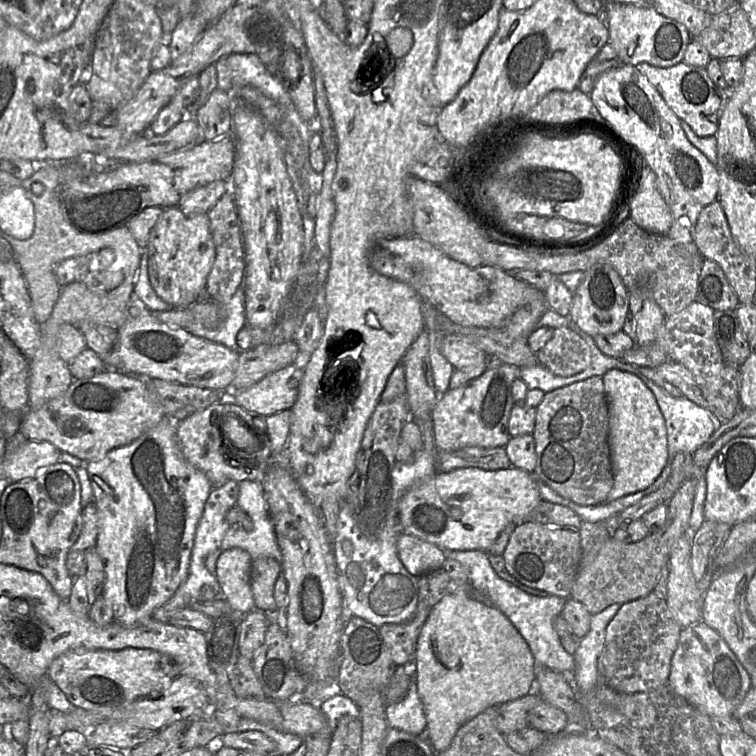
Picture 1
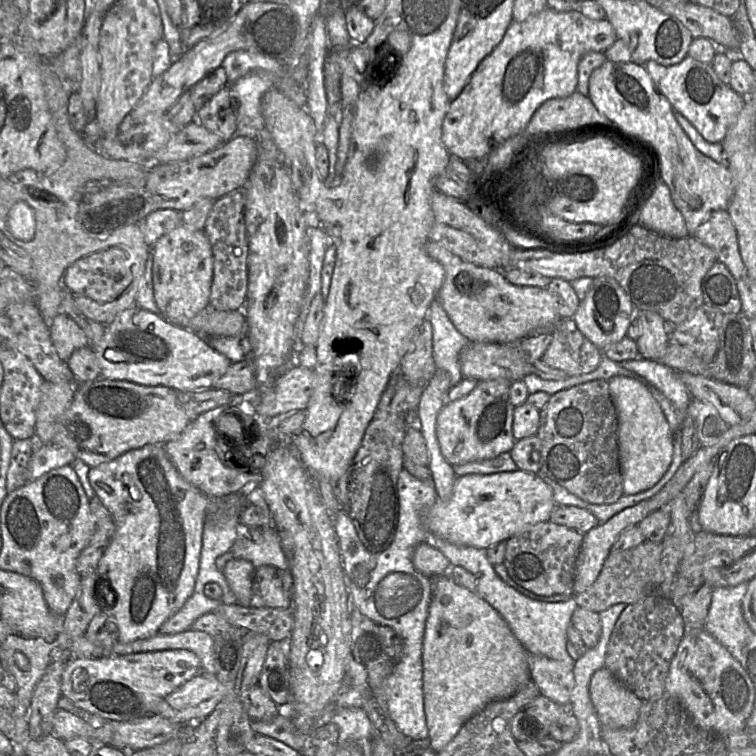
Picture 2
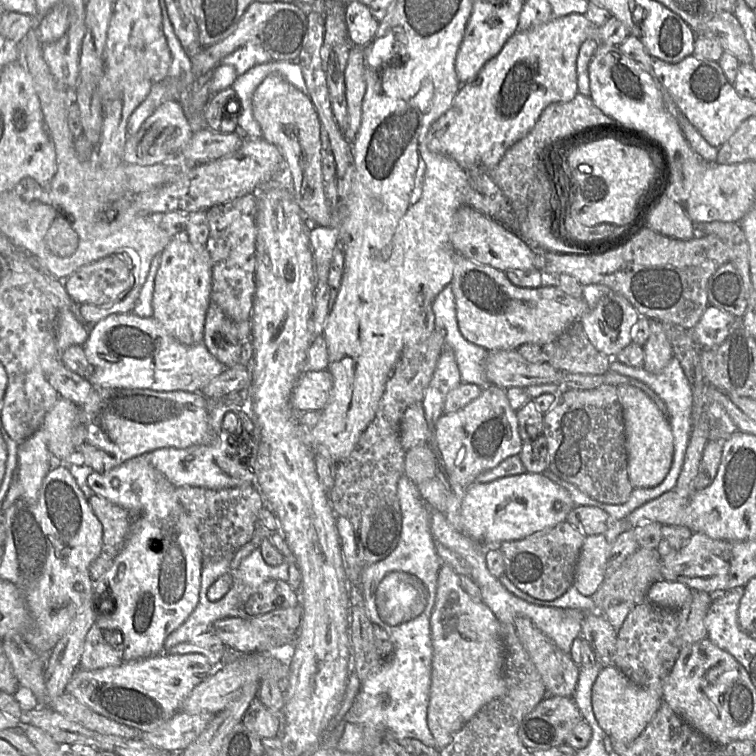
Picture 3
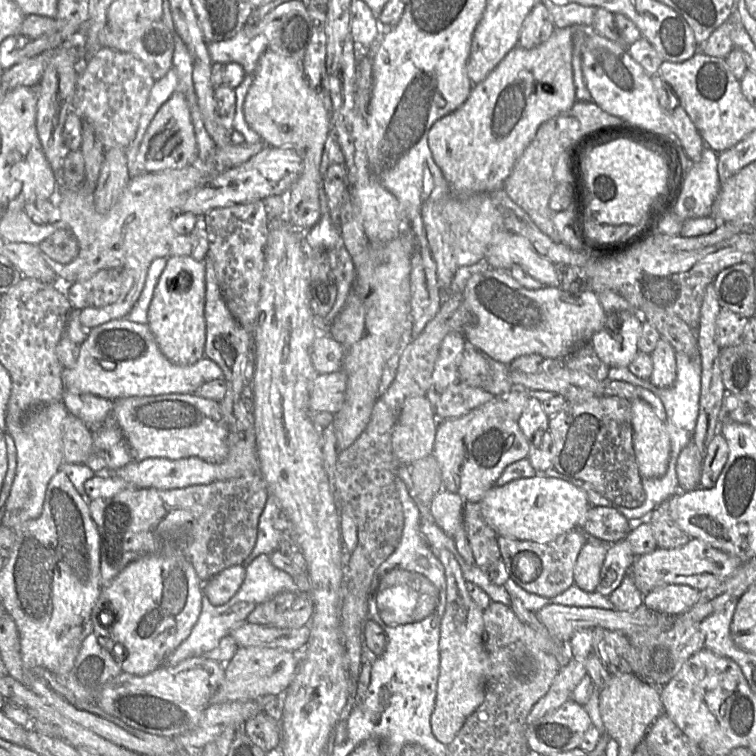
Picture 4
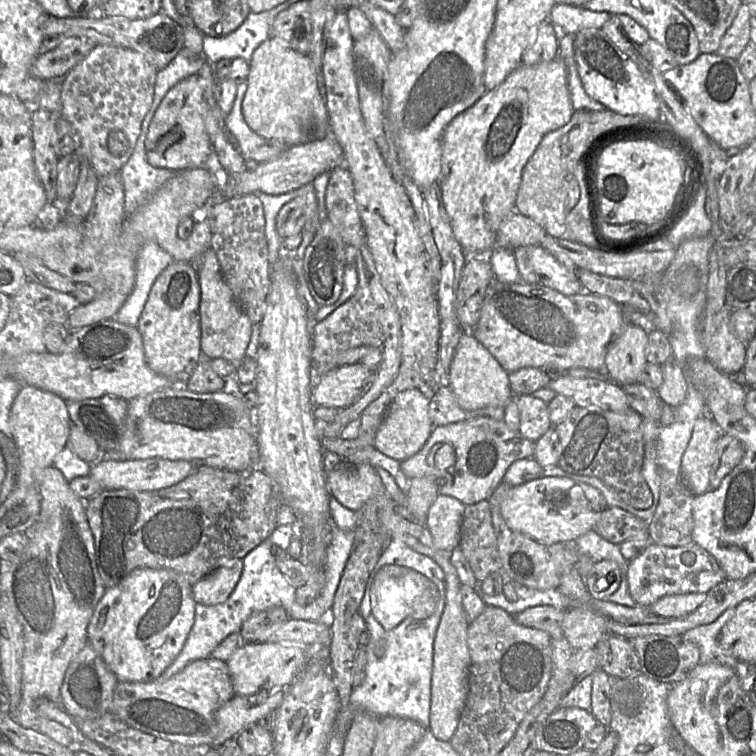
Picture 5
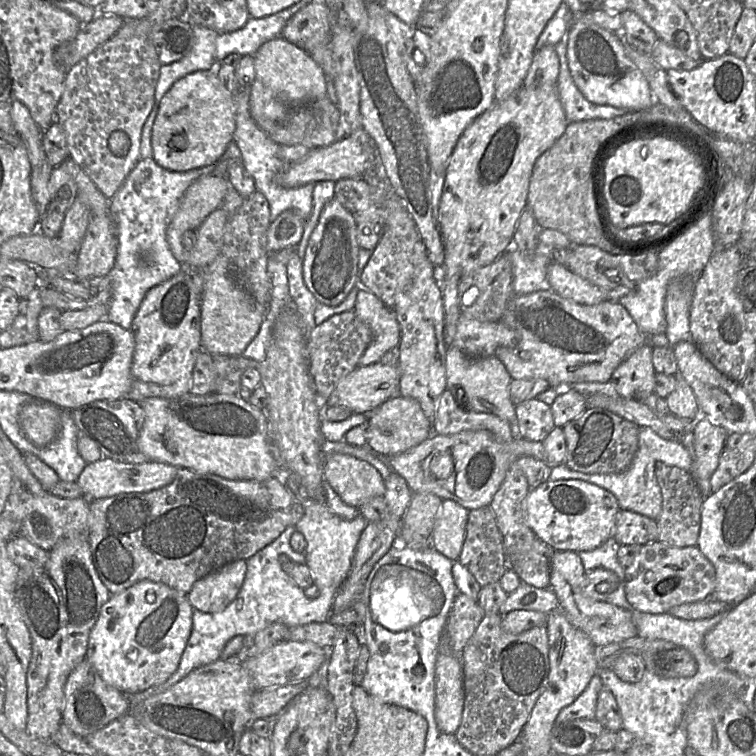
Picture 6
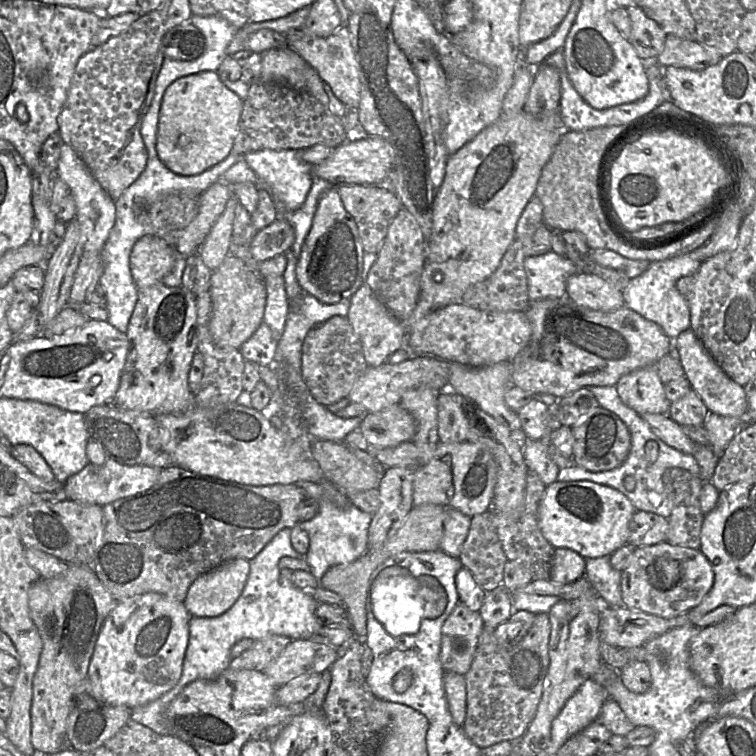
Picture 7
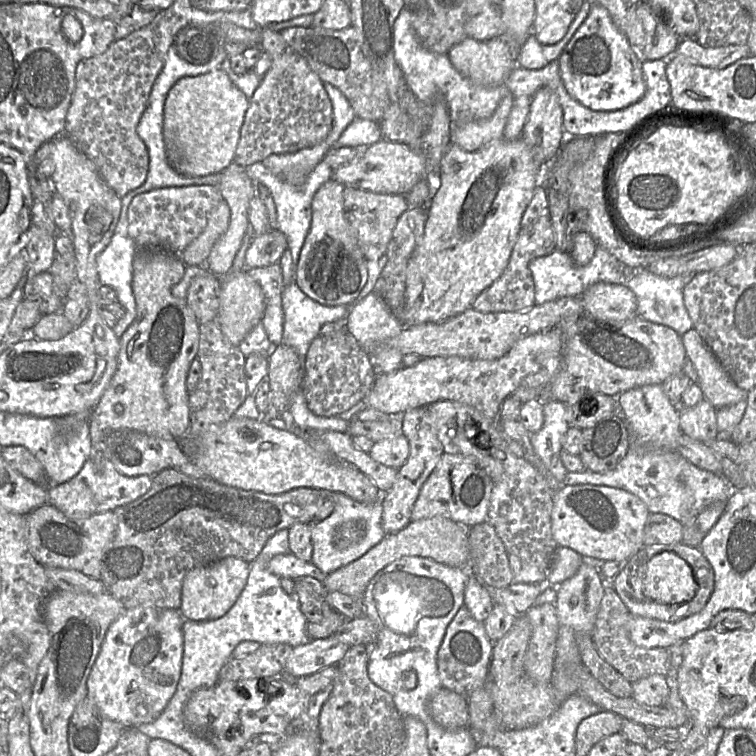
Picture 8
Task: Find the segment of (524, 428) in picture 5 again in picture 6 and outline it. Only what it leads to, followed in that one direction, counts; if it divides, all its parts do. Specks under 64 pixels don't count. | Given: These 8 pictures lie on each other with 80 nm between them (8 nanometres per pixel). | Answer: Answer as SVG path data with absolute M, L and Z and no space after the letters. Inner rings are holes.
M533 398L515 405L516 420L522 438L542 442L554 428L551 408Z

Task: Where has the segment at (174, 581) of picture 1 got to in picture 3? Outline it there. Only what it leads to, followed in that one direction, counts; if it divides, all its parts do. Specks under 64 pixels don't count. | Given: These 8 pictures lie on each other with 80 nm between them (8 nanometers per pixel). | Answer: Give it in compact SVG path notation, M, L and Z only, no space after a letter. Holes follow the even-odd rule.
M145 455L137 456L131 458L124 463L114 467L113 469L98 473L93 471L87 477L87 484L95 495L101 496L110 502L124 508L131 515L131 525L129 530L129 535L126 540L126 543L120 553L116 556L113 561L112 566L103 574L96 582L94 582L94 594L96 596L100 588L106 586L107 590L103 592L101 598L99 599L97 605L94 608L96 613L97 607L102 607L103 609L111 608L107 613L101 614L102 618L96 618L94 623L96 623L100 629L117 629L122 636L123 652L122 659L123 661L133 661L141 658L147 658L155 656L165 651L165 640L170 633L177 629L191 614L195 609L198 600L199 600L199 590L200 590L200 580L201 580L201 569L202 569L202 550L201 550L201 540L199 532L194 520L191 518L189 513L181 505L177 494L176 486L173 485L160 471L155 469Z

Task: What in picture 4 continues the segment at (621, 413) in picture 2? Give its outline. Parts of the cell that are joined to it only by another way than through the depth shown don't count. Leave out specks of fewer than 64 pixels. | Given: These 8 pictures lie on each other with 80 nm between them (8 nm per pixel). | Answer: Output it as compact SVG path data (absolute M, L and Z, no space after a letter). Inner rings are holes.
M641 398L630 401L633 448L642 478L659 478L667 472L671 444L665 422Z

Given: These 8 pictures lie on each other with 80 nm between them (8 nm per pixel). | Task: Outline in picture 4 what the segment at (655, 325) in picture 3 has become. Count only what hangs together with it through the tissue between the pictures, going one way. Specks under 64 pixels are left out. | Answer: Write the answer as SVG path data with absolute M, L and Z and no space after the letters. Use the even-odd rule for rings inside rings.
M661 337L655 349L649 354L653 371L650 376L651 383L658 388L667 388L676 380L675 350L670 343Z

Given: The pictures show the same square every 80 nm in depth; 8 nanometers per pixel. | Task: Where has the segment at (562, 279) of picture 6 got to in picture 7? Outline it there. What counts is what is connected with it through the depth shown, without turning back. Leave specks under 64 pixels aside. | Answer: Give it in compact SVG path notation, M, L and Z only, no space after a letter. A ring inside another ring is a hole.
M588 273L574 274L567 279L566 297L579 306L603 312L625 306L622 291Z

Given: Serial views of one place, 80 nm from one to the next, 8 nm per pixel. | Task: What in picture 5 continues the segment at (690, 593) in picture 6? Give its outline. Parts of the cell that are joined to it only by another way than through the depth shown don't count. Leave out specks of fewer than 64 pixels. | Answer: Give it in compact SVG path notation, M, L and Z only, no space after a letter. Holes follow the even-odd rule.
M692 542L680 547L651 543L642 554L628 563L629 593L635 602L650 607L658 599L673 594L707 593L726 579L717 560L704 548Z

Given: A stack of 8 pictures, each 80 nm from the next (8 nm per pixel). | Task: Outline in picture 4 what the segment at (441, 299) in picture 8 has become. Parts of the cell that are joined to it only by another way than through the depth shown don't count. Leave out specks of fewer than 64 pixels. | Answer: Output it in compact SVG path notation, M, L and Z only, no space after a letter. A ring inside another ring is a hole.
M555 28L550 38L532 49L514 47L480 83L474 84L469 98L454 112L436 121L428 134L428 144L453 193L472 195L504 188L516 161L546 121L570 110L576 102L573 80L573 28Z

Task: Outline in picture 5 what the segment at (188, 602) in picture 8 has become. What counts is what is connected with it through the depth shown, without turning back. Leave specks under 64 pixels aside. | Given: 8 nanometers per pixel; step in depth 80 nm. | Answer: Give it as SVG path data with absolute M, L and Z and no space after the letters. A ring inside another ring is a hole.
M233 559L192 586L197 604L213 606L224 603L234 591L243 571L243 560Z

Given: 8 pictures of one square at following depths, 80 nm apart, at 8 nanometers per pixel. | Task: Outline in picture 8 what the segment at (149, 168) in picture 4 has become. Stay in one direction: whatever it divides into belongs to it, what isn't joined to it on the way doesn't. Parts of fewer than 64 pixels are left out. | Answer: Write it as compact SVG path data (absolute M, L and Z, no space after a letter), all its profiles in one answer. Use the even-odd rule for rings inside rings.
M221 68L178 80L164 105L163 138L169 165L185 176L207 176L228 168L234 162L249 100Z

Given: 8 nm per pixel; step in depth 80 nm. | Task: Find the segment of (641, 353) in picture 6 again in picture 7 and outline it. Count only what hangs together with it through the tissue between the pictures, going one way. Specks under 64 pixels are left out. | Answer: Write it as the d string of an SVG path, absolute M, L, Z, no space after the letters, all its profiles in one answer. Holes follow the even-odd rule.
M654 365L623 375L615 387L622 402L638 415L668 415L670 402Z

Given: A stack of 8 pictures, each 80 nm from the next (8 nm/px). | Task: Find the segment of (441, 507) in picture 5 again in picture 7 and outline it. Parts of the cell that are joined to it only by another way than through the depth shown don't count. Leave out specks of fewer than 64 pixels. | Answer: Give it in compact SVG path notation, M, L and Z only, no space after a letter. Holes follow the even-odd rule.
M445 508L446 518L440 549L453 558L459 558L469 532L471 518L454 508Z

